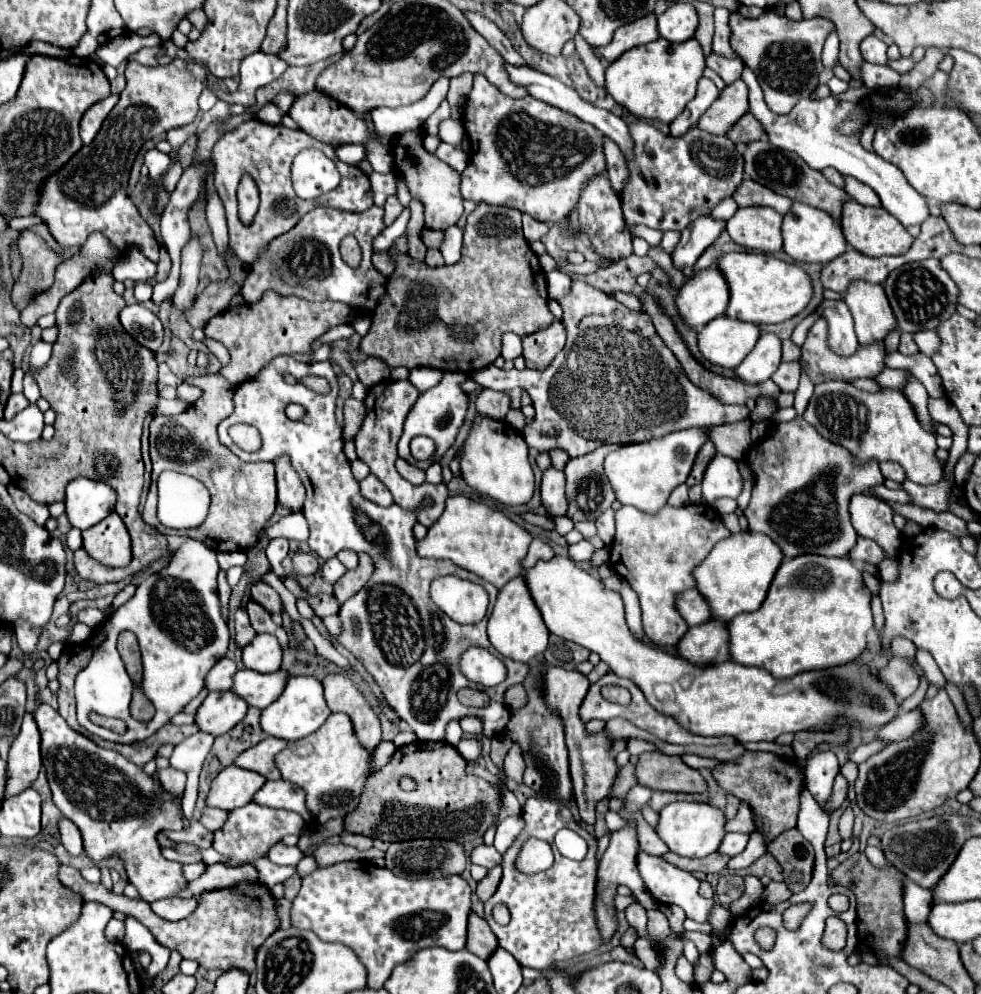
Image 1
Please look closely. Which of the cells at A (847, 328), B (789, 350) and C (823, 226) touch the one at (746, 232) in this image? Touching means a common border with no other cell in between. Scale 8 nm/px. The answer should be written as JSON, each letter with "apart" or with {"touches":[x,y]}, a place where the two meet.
{"A":"apart","B":"apart","C":{"touches":[781,234]}}

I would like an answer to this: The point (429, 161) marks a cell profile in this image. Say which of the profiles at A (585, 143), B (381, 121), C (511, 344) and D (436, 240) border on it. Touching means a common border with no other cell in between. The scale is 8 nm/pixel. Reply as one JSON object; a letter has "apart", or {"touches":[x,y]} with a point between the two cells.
{"A":{"touches":[460,187]},"B":{"touches":[407,131]},"C":"apart","D":{"touches":[436,229]}}

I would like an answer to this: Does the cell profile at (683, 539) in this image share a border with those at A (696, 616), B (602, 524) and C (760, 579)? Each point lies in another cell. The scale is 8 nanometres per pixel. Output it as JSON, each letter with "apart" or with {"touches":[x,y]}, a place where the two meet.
{"A":{"touches":[677,610]},"B":{"touches":[614,529]},"C":{"touches":[705,557]}}

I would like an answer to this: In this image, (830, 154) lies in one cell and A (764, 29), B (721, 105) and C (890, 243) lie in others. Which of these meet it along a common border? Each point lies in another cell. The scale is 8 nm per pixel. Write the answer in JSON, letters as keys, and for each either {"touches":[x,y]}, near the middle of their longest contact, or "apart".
{"A":{"touches":[765,100]},"B":{"touches":[747,93]},"C":{"touches":[893,215]}}

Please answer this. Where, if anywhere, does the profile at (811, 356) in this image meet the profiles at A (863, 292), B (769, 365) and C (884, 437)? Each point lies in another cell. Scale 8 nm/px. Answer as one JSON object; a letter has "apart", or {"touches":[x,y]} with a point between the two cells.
{"A":{"touches":[871,342]},"B":"apart","C":{"touches":[833,379]}}

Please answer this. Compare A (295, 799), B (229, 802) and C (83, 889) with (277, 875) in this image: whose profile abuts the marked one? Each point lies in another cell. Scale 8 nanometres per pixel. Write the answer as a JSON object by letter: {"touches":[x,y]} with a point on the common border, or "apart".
{"A":"apart","B":"apart","C":{"touches":[264,885]}}

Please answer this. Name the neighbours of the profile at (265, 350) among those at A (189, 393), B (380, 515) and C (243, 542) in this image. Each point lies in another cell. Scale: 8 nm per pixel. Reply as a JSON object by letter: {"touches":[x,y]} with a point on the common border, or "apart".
{"A":"apart","B":{"touches":[264,365]},"C":{"touches":[227,379]}}

